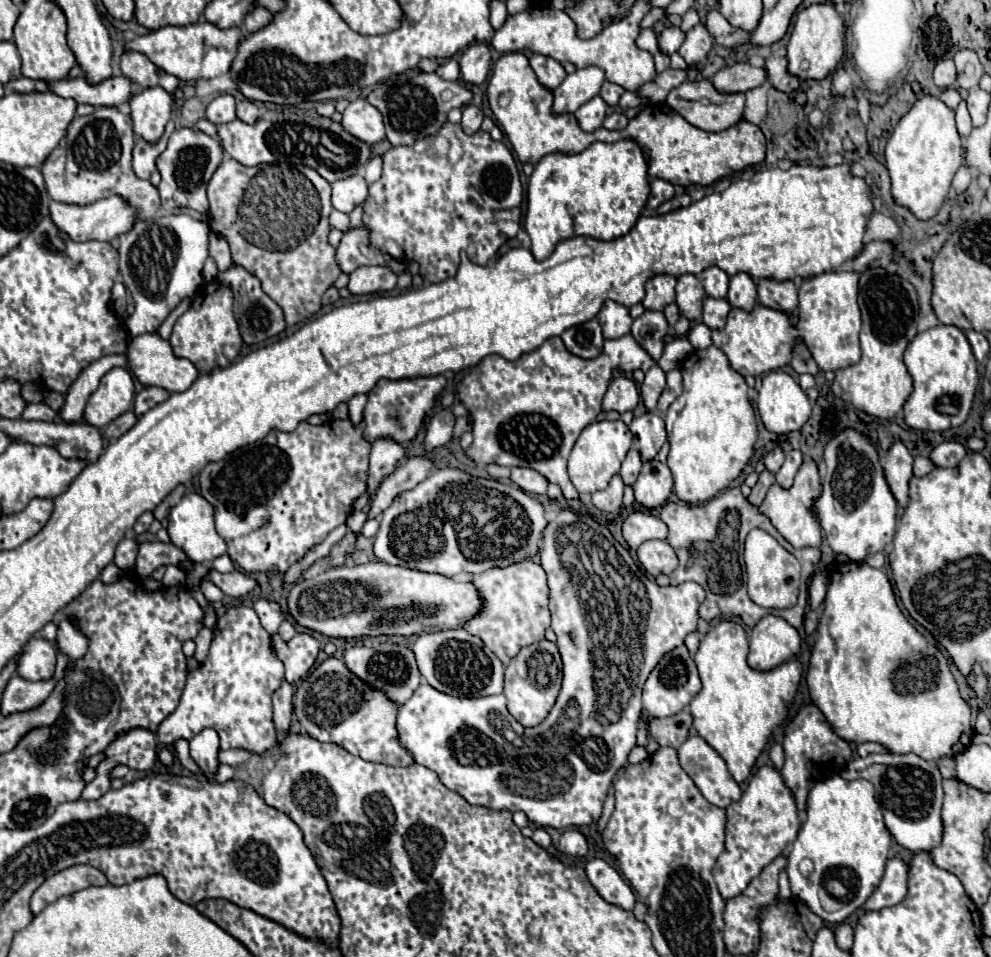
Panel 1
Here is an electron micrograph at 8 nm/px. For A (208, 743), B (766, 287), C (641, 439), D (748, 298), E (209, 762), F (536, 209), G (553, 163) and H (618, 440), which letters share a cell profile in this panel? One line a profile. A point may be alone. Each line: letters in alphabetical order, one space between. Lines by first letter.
A E
B
C
D
F G
H

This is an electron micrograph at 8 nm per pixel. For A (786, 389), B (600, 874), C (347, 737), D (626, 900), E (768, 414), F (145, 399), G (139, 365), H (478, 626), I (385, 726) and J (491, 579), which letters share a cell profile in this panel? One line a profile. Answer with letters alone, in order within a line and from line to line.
A E
B D
C I
F
G
H J

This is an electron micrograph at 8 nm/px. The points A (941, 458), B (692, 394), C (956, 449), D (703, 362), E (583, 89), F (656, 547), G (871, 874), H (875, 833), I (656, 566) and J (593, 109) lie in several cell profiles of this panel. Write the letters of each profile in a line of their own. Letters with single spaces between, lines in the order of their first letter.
A C
B D
E
F I
G H
J

